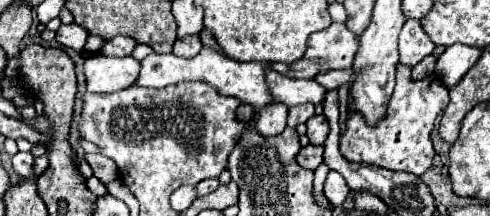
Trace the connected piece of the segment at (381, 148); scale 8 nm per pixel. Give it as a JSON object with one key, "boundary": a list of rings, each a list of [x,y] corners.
{"boundary":[[[396,65],[396,87],[390,97],[386,115],[376,121],[376,125],[368,125],[362,113],[356,109],[348,109],[346,115],[346,131],[340,139],[340,151],[348,161],[358,161],[366,165],[378,165],[392,171],[408,171],[414,175],[422,175],[434,157],[434,147],[430,141],[430,131],[434,127],[436,117],[448,105],[448,89],[442,87],[436,75],[426,75],[424,79],[412,79],[412,69],[408,65]]]}

